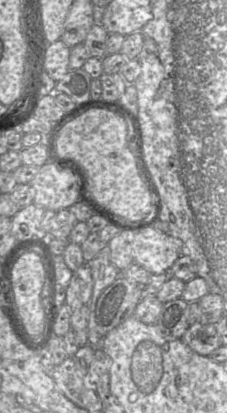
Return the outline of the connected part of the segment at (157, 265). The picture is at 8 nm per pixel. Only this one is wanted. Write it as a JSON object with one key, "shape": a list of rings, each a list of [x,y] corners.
{"shape":[[[153,227],[135,232],[133,241],[134,263],[151,274],[169,272],[182,255],[182,241]]]}

